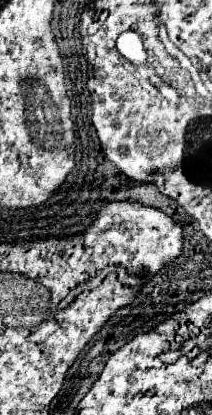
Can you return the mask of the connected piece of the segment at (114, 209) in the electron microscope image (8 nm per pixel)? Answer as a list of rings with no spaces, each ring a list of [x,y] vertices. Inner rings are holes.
[[[110,201],[94,217],[86,229],[85,243],[88,253],[84,271],[100,271],[108,265],[122,265],[130,273],[154,275],[164,263],[170,263],[182,253],[182,229],[168,215],[138,201]],[[113,250],[113,251],[108,251]],[[135,254],[135,257],[132,257]]]

